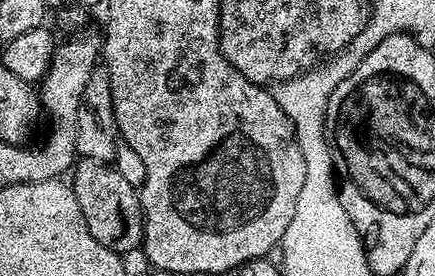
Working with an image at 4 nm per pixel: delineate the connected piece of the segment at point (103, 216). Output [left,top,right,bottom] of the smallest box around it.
[70,158,144,253]

